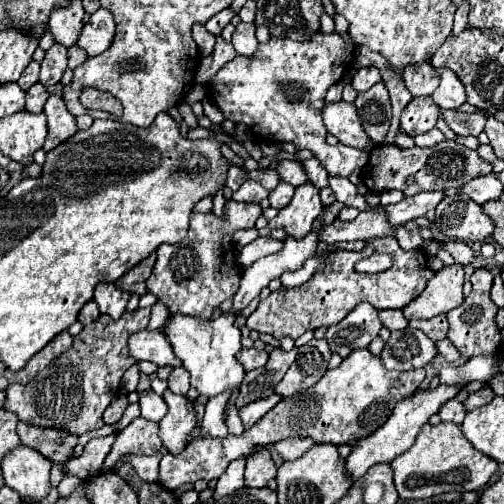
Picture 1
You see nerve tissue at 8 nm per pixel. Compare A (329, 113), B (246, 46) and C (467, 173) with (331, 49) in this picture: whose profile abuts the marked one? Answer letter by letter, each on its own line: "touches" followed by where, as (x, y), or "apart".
A: touches (353, 147)
B: touches (249, 55)
C: touches (365, 164)

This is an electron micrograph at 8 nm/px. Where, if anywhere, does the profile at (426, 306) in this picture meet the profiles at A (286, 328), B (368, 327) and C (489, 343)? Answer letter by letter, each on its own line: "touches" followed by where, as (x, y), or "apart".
A: touches (420, 293)
B: apart
C: touches (455, 307)

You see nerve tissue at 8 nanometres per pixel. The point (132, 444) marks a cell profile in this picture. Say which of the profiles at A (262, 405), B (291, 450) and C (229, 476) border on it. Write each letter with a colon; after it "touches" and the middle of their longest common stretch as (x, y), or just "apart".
A: apart
B: apart
C: apart

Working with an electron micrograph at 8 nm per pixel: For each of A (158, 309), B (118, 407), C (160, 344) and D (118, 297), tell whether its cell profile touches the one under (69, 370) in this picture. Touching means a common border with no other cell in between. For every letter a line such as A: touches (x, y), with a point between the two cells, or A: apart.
A: touches (149, 318)
B: touches (108, 407)
C: touches (127, 343)
D: touches (112, 317)

